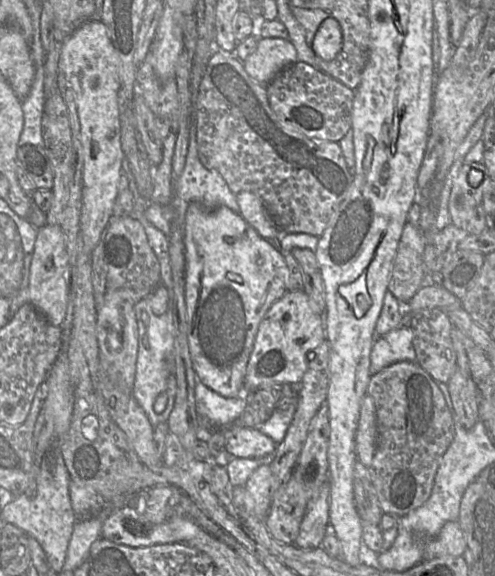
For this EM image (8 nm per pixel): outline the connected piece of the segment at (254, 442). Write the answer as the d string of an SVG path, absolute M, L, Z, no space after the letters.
M235 428L227 432L224 450L235 457L261 458L272 456L277 443L257 429Z

